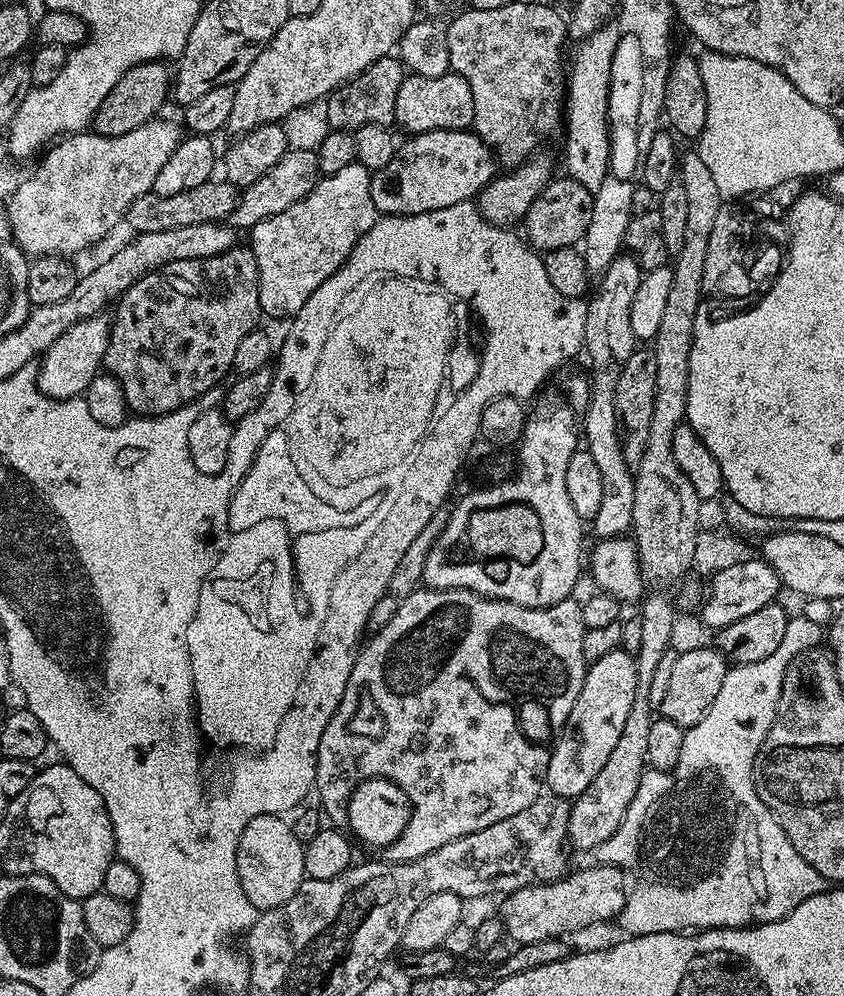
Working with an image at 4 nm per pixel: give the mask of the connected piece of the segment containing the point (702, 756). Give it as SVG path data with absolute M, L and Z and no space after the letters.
M803 614L793 615L774 654L766 654L762 662L729 667L714 706L710 706L702 722L685 731L678 766L670 772L645 771L626 818L622 818L618 830L606 842L594 849L599 863L611 864L636 879L627 889L618 917L618 924L628 936L769 924L790 914L806 898L825 891L825 880L794 850L776 816L758 798L754 782L754 762L780 710L786 670L798 654L817 647L825 636L825 629L818 622L810 622Z

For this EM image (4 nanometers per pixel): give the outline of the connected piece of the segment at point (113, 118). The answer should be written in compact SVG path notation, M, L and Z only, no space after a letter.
M149 59L148 64L133 63L118 78L118 82L102 98L98 110L94 114L90 128L97 136L121 136L130 134L130 130L138 130L138 126L148 124L157 119L164 108L164 103L170 100L170 89L174 84L174 76L168 73L169 65L159 60Z

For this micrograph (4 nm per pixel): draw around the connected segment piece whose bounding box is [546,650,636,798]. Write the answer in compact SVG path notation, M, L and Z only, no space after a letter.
M617 650L598 658L598 662L587 665L582 682L582 690L578 690L578 698L570 710L570 718L565 722L558 739L555 741L548 767L546 788L551 795L565 798L580 796L594 778L598 778L598 770L606 766L606 758L614 751L622 738L622 730L626 730L626 718L630 715L630 706L634 706L636 697L636 662L633 653Z

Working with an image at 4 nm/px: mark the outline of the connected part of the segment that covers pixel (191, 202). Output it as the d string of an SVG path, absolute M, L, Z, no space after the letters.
M224 178L207 180L202 182L202 186L190 186L190 190L182 190L179 194L158 194L151 191L130 202L126 224L136 234L159 234L162 230L178 230L181 226L198 226L202 222L219 224L232 213L237 199L236 185L229 184Z

